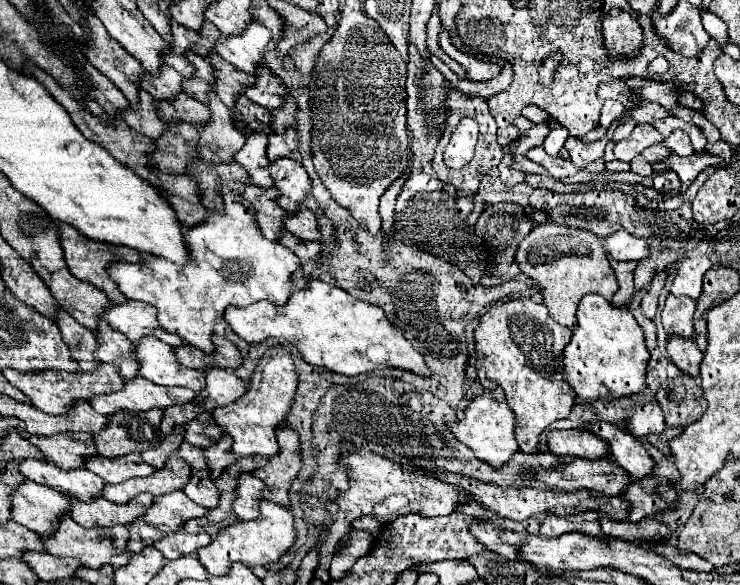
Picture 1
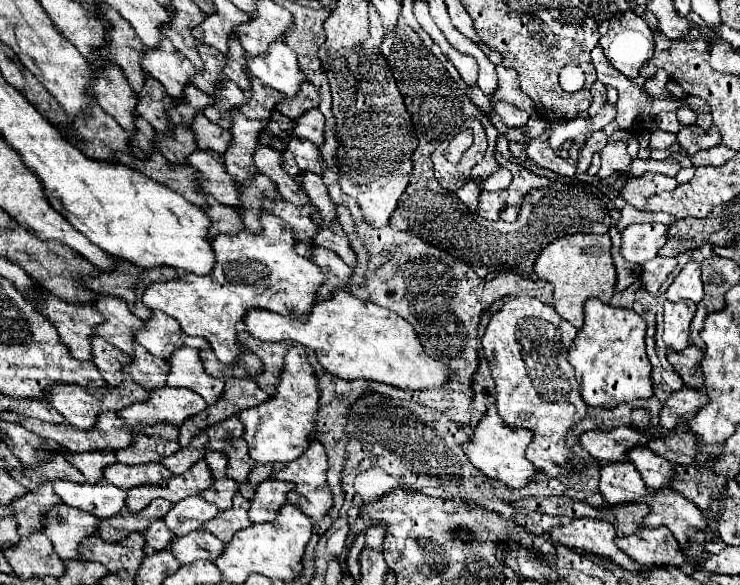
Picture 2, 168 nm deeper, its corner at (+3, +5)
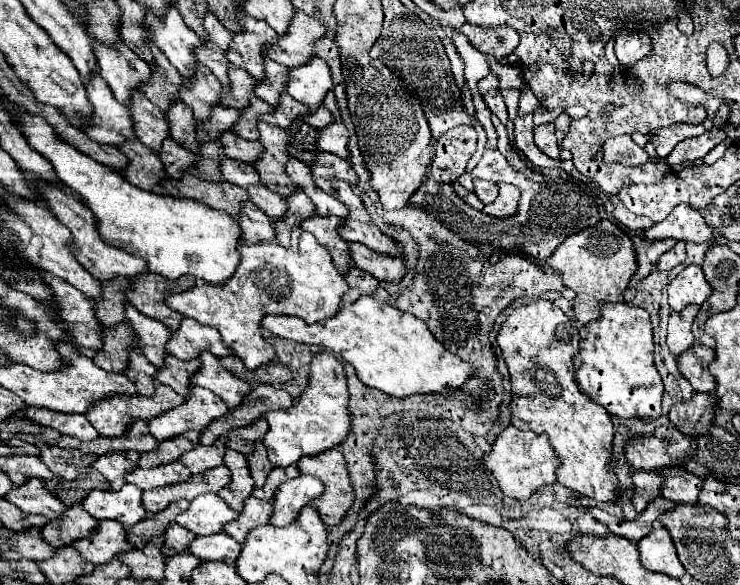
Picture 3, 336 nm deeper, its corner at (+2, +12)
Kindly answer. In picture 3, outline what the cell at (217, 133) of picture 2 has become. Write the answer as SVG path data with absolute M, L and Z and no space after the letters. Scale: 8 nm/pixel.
M224 132L222 138L222 148L224 148L224 154L232 160L238 160L238 162L244 162L244 164L256 164L258 156L264 152L264 146L260 142L248 142L244 138L240 138L238 134L234 132Z

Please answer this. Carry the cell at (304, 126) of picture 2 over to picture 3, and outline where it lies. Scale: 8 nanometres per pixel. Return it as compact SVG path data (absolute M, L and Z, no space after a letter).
M330 124L328 128L320 130L318 134L318 148L324 152L330 152L334 156L340 156L344 160L350 160L348 150L348 128L340 124Z

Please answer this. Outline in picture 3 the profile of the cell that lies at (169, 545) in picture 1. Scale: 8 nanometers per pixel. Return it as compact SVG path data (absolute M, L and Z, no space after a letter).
M224 532L216 534L216 536L206 536L206 538L198 536L190 548L190 552L194 556L200 556L200 560L204 560L204 562L222 560L222 562L230 562L230 564L236 562L236 558L240 556L240 550L242 550L242 544L238 544Z

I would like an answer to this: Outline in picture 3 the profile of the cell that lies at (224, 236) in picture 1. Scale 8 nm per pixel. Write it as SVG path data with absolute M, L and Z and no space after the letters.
M300 228L292 230L290 250L280 244L242 244L240 254L240 268L224 288L208 286L198 280L192 290L168 296L168 306L186 318L216 328L222 334L222 340L234 348L234 354L244 360L248 370L256 370L278 360L272 342L260 330L266 314L298 316L306 324L328 320L340 312L348 282L334 268L330 250Z

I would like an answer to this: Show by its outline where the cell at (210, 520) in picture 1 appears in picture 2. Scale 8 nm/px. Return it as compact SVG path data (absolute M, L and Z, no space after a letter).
M235 493L233 507L219 511L219 515L215 519L203 523L203 529L213 533L223 543L229 543L231 535L235 535L235 531L251 525L251 521L247 519L247 507L249 507L249 501L241 493Z

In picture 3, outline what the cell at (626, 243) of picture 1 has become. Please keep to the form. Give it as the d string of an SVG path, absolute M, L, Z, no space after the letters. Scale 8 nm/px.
M680 204L674 208L674 212L662 220L660 224L654 224L650 230L642 232L642 238L646 242L674 238L674 240L686 240L686 242L710 242L714 244L714 232L704 222L702 214L692 208L690 204Z

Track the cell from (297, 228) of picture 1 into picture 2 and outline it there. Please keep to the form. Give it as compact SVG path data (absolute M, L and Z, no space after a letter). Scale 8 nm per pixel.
M333 221L329 227L319 227L313 239L317 245L323 245L325 249L335 251L349 267L355 267L355 253L349 247L349 241L337 221Z

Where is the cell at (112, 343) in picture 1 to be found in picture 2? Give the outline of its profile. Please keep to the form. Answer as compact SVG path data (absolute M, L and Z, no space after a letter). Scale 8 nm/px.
M135 343L135 353L123 369L135 383L141 383L147 389L165 385L167 381L167 363L161 357L151 355L145 347Z

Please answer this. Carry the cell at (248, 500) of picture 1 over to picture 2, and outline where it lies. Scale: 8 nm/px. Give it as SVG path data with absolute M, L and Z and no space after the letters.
M265 479L255 487L255 495L249 501L249 519L253 523L267 523L275 519L275 513L283 503L287 503L285 493L291 491L293 485L289 481L277 481L277 479Z

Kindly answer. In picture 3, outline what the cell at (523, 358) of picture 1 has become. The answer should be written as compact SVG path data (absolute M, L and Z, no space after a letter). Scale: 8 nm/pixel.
M534 300L526 306L516 308L508 316L498 332L498 346L502 348L512 378L512 426L516 426L518 430L532 430L534 434L548 434L550 444L556 448L556 454L562 460L558 472L558 482L562 486L598 502L616 502L620 482L610 470L614 426L606 408L600 408L596 402L592 402L584 392L580 392L576 384L576 368L572 360L580 350L578 342L580 334L576 324L548 300Z

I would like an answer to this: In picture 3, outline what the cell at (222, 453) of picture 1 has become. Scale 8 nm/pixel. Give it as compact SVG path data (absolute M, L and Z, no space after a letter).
M262 442L256 444L256 452L252 452L252 456L248 456L248 462L250 462L250 472L252 472L256 486L262 488L270 470L274 468L274 464L268 460L268 450L264 448Z

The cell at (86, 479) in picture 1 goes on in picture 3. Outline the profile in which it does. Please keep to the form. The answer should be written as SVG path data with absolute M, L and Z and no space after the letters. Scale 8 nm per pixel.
M124 484L118 492L94 490L82 506L98 520L116 520L124 526L134 526L148 516L142 506L142 492L134 484Z

